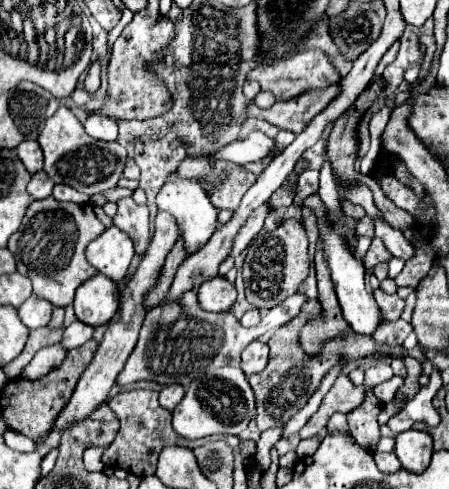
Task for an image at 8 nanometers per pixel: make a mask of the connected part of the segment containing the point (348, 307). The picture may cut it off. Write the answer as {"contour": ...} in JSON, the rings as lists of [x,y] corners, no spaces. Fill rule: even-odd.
{"contour":[[[328,231],[328,239],[324,239],[324,255],[328,255],[332,281],[336,287],[336,295],[338,295],[344,319],[354,329],[354,333],[374,335],[384,319],[382,319],[380,307],[376,305],[372,293],[364,289],[364,265],[352,255],[352,251],[348,251],[348,247],[344,247],[344,239],[340,239],[338,231]]]}

